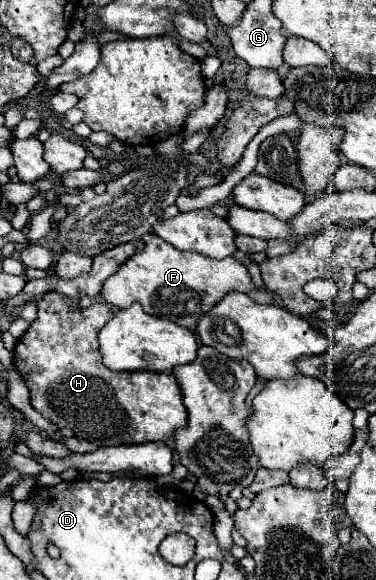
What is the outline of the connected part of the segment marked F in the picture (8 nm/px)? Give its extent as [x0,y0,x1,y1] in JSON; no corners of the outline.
[101,235,277,331]

